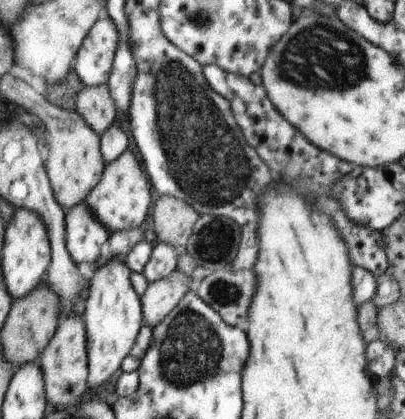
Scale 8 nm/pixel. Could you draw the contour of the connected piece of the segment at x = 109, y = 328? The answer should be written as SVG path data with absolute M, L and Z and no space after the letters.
M110 260L108 264L100 266L94 276L90 278L90 286L88 286L88 298L86 298L86 306L84 306L84 314L80 316L84 320L84 330L86 330L86 356L88 356L88 378L86 378L86 396L92 396L96 392L98 386L110 382L110 376L120 368L122 360L130 354L136 336L144 324L142 320L142 302L140 296L136 294L136 290L132 288L130 282L130 274L132 270L122 262L122 260Z

